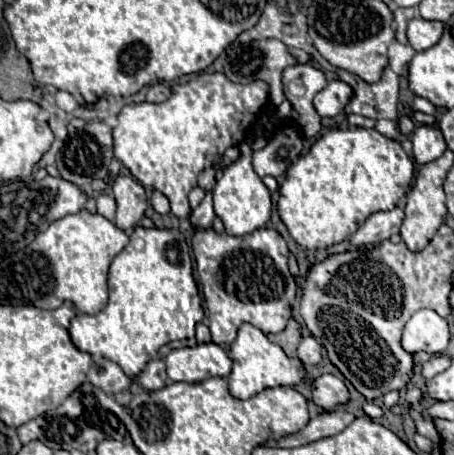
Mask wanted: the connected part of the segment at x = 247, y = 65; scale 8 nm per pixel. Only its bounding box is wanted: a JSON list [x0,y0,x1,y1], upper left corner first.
[223,38,297,106]

